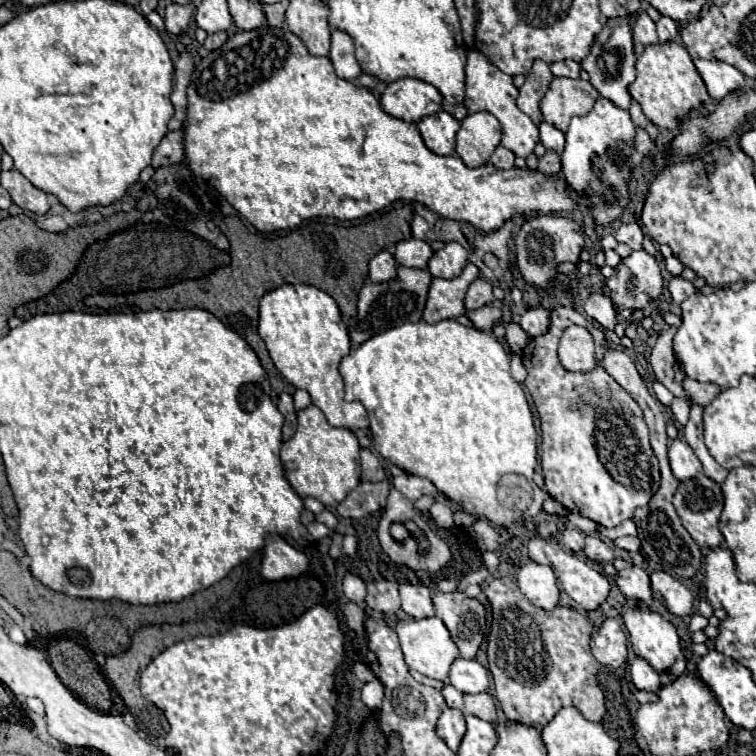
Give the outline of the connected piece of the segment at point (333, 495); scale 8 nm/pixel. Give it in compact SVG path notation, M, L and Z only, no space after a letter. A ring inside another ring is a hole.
M310 404L298 412L296 434L280 452L290 486L302 496L312 496L324 506L336 508L360 484L360 444L352 430L330 426L324 412Z

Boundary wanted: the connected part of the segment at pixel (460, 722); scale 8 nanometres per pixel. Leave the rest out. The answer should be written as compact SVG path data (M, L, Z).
M446 708L440 716L440 720L438 720L436 734L448 744L448 748L452 748L456 752L462 738L464 738L464 734L466 734L464 714L456 708Z

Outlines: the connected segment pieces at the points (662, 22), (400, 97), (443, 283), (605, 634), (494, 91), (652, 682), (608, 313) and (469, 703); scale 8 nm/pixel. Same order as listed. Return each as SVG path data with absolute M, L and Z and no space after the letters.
M660 16L656 26L658 26L658 36L662 42L670 42L678 36L678 22L668 18L668 16Z
M400 78L386 86L380 104L386 114L418 124L424 116L436 114L442 108L442 94L422 80Z
M468 262L460 276L456 278L432 278L428 302L424 308L424 322L440 322L446 318L458 318L466 312L464 296L468 286L480 276L478 268Z
M608 618L600 630L592 636L590 642L594 658L610 668L620 668L626 664L628 650L626 650L626 634L622 632L622 626L618 620Z
M476 48L468 50L464 106L468 108L470 114L480 110L494 114L502 126L502 146L512 150L516 156L526 158L538 144L538 126L516 106L516 96L518 96L518 88L514 86L508 74L494 68L494 64L490 64L490 60L486 60L486 56L482 56L482 52L478 52Z
M636 656L632 660L630 674L632 674L632 682L640 690L656 692L660 688L660 672L654 672L654 668L650 668L650 664L646 664L646 660L642 660L642 656Z
M592 292L584 302L584 312L588 318L598 322L600 326L614 330L616 324L616 310L610 300L610 294L606 292Z
M488 692L482 694L464 694L464 714L472 714L478 716L486 722L494 722L496 720L496 706L494 706L494 698Z

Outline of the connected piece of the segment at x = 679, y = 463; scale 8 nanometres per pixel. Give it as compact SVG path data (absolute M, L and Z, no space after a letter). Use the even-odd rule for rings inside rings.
M676 438L670 444L670 448L668 448L668 460L670 460L670 468L672 468L672 472L674 472L674 476L678 480L694 478L696 472L702 468L702 464L696 458L694 450L682 438Z

